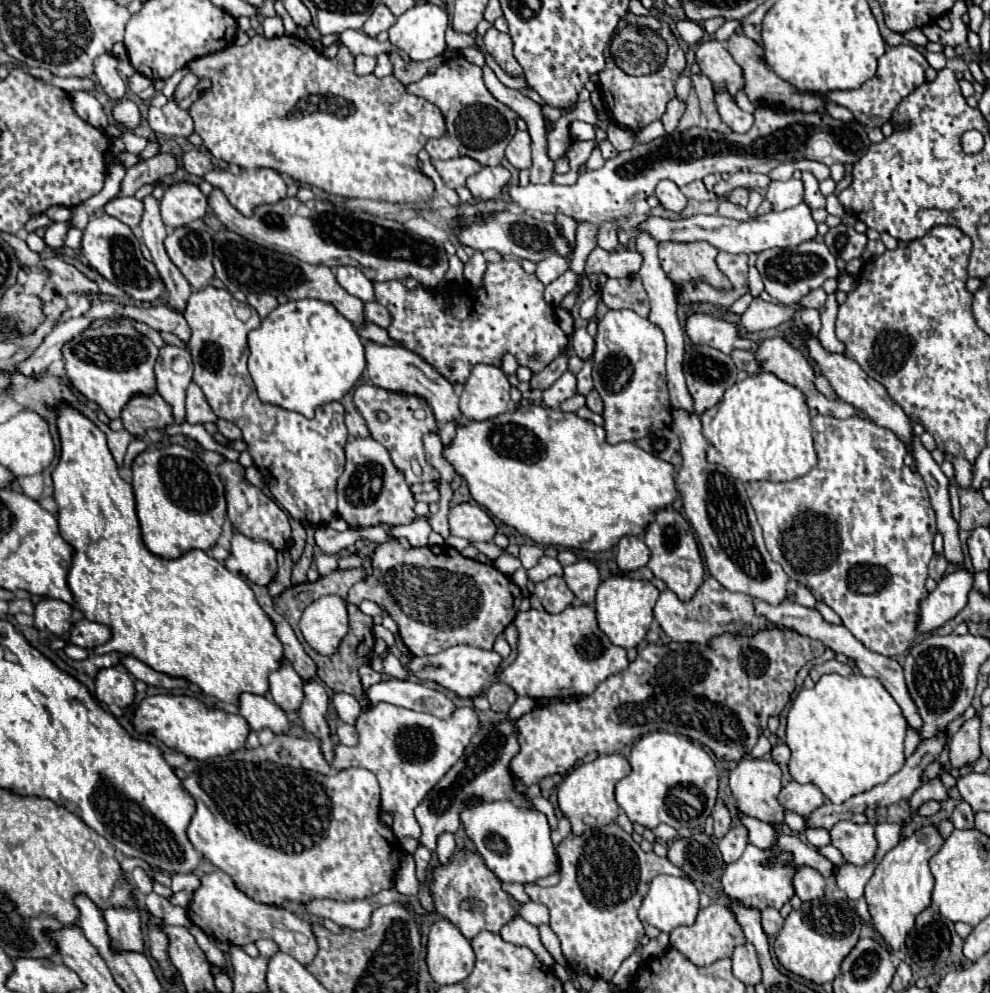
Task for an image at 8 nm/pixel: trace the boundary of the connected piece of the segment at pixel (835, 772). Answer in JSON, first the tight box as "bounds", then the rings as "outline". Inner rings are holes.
{"bounds":[786,674,908,804],"outline":[[[824,674],[814,688],[802,688],[798,692],[788,712],[786,744],[792,750],[788,764],[790,774],[800,784],[816,784],[830,802],[840,804],[854,794],[862,794],[872,790],[876,784],[886,782],[890,774],[896,774],[902,768],[906,726],[908,722],[902,714],[902,708],[894,702],[878,678],[866,678],[862,674],[852,674],[846,678],[840,674]]]}

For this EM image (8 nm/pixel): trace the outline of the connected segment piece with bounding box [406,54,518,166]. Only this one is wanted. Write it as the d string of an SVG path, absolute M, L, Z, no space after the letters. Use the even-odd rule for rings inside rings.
M452 56L444 60L440 68L426 74L420 82L406 86L410 94L422 96L434 106L438 106L446 118L446 136L440 140L430 140L426 152L430 158L450 160L454 156L470 156L482 166L498 166L504 158L504 148L516 134L518 114L508 106L498 102L482 82L482 68L470 64L464 56Z

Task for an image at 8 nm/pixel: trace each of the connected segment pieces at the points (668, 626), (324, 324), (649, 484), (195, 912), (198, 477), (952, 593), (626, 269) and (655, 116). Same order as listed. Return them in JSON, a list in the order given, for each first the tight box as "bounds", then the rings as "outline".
[{"bounds":[654,576,782,646],"outline":[[[712,576],[704,580],[704,584],[698,588],[694,598],[690,598],[690,602],[682,602],[672,590],[662,592],[654,606],[654,618],[662,626],[662,630],[670,636],[670,640],[694,642],[694,644],[702,644],[702,646],[708,646],[714,638],[722,636],[722,634],[754,636],[762,630],[782,628],[782,626],[774,626],[774,622],[766,622],[766,618],[754,614],[754,598],[750,598],[748,594],[728,592]]]},{"bounds":[248,300,366,418],"outline":[[[322,300],[280,304],[262,320],[260,328],[248,334],[248,348],[248,370],[260,400],[300,412],[306,418],[314,416],[316,406],[340,400],[350,392],[366,368],[358,330],[330,302]]]},{"bounds":[442,404,678,552],"outline":[[[526,404],[526,406],[516,408],[514,412],[506,412],[506,414],[500,414],[500,416],[482,420],[482,422],[458,424],[456,434],[454,434],[452,442],[448,446],[444,446],[442,456],[452,464],[454,472],[460,478],[466,480],[472,498],[480,506],[484,506],[498,520],[502,520],[504,524],[516,528],[520,534],[532,538],[536,544],[542,544],[542,546],[564,546],[564,548],[580,548],[580,550],[590,550],[590,552],[608,550],[608,548],[616,546],[622,536],[628,536],[628,534],[640,536],[644,532],[646,524],[654,518],[654,512],[660,510],[660,508],[670,506],[674,502],[676,494],[678,494],[676,492],[676,484],[674,484],[674,476],[672,476],[672,472],[674,472],[672,464],[668,464],[668,462],[664,462],[664,460],[660,460],[660,458],[644,452],[634,442],[618,442],[616,446],[612,446],[612,444],[606,442],[606,434],[604,434],[604,428],[602,426],[596,426],[590,420],[578,418],[574,412],[552,410],[552,408],[546,408],[542,404]]]},{"bounds":[188,870,318,966],"outline":[[[222,870],[200,876],[200,886],[196,888],[194,898],[188,906],[188,916],[192,924],[202,928],[210,938],[216,938],[218,942],[226,942],[232,946],[246,946],[260,938],[270,938],[280,946],[282,952],[294,956],[304,966],[312,962],[318,950],[316,938],[308,922],[304,922],[300,916],[282,906],[254,902],[242,890],[238,890],[232,878]]]},{"bounds":[132,444,226,558],"outline":[[[178,444],[144,450],[132,462],[132,488],[142,538],[152,554],[178,558],[192,548],[208,550],[222,534],[226,488],[216,468],[206,464],[196,452]]]},{"bounds":[916,566,974,634],"outline":[[[960,566],[952,574],[946,574],[936,590],[932,590],[920,602],[920,618],[916,622],[918,634],[934,632],[940,624],[954,618],[966,604],[968,594],[974,588],[974,572]]]},{"bounds":[586,248,642,278],"outline":[[[594,248],[586,260],[586,274],[604,272],[608,278],[628,278],[642,268],[642,254],[638,250],[616,250],[606,252],[602,248]]]},{"bounds":[600,22,686,132],"outline":[[[658,22],[656,32],[660,34],[660,38],[668,44],[668,56],[664,60],[664,64],[652,72],[652,74],[644,74],[644,76],[630,76],[626,74],[616,62],[614,58],[610,58],[610,54],[606,56],[606,68],[600,72],[600,90],[602,90],[602,100],[604,106],[610,114],[610,118],[616,124],[626,126],[632,132],[642,130],[644,126],[648,126],[654,120],[660,120],[662,114],[666,112],[666,104],[674,98],[674,82],[676,78],[682,74],[682,68],[686,66],[684,60],[684,52],[676,42],[676,36],[672,34],[672,30],[668,28],[668,24]]]}]

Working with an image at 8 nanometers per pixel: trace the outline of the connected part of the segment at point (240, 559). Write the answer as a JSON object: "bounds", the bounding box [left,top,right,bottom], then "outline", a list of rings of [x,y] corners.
{"bounds":[224,532,276,586],"outline":[[[232,532],[230,556],[224,560],[224,566],[256,586],[268,586],[276,574],[276,550],[266,540],[254,540],[246,538],[242,532]]]}

